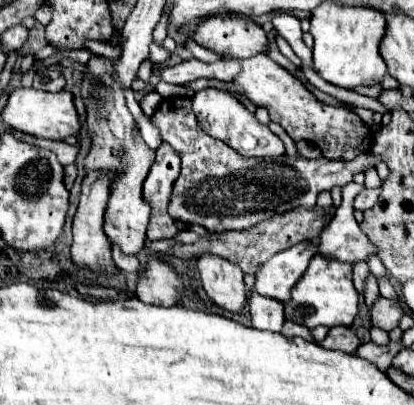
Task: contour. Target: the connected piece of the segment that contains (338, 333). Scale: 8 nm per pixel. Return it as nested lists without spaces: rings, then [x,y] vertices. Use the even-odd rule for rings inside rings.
[[[333,327],[329,335],[321,341],[321,347],[325,349],[339,349],[339,351],[349,351],[349,353],[355,353],[359,345],[361,341],[349,327]]]

